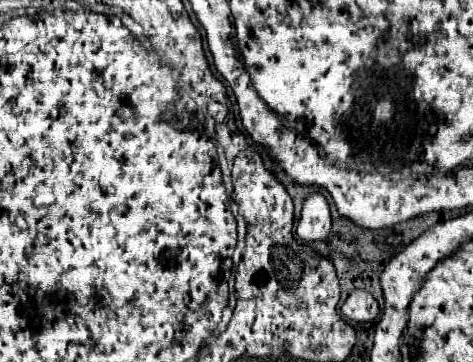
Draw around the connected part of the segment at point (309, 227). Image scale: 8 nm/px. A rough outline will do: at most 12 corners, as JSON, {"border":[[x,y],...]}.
{"border":[[309,195],[297,225],[297,237],[309,243],[331,233],[325,197]]}

